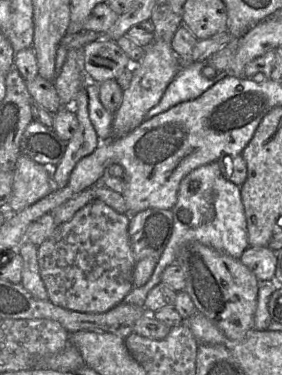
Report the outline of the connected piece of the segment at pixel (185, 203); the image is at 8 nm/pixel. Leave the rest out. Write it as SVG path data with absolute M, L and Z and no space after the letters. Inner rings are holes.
M220 160L192 170L181 181L177 201L171 211L173 213L172 233L151 278L145 285L133 287L121 303L144 306L149 291L161 282L163 271L167 266L176 262L181 248L189 243L199 242L234 258L239 258L250 247L240 186L226 180L221 175Z

